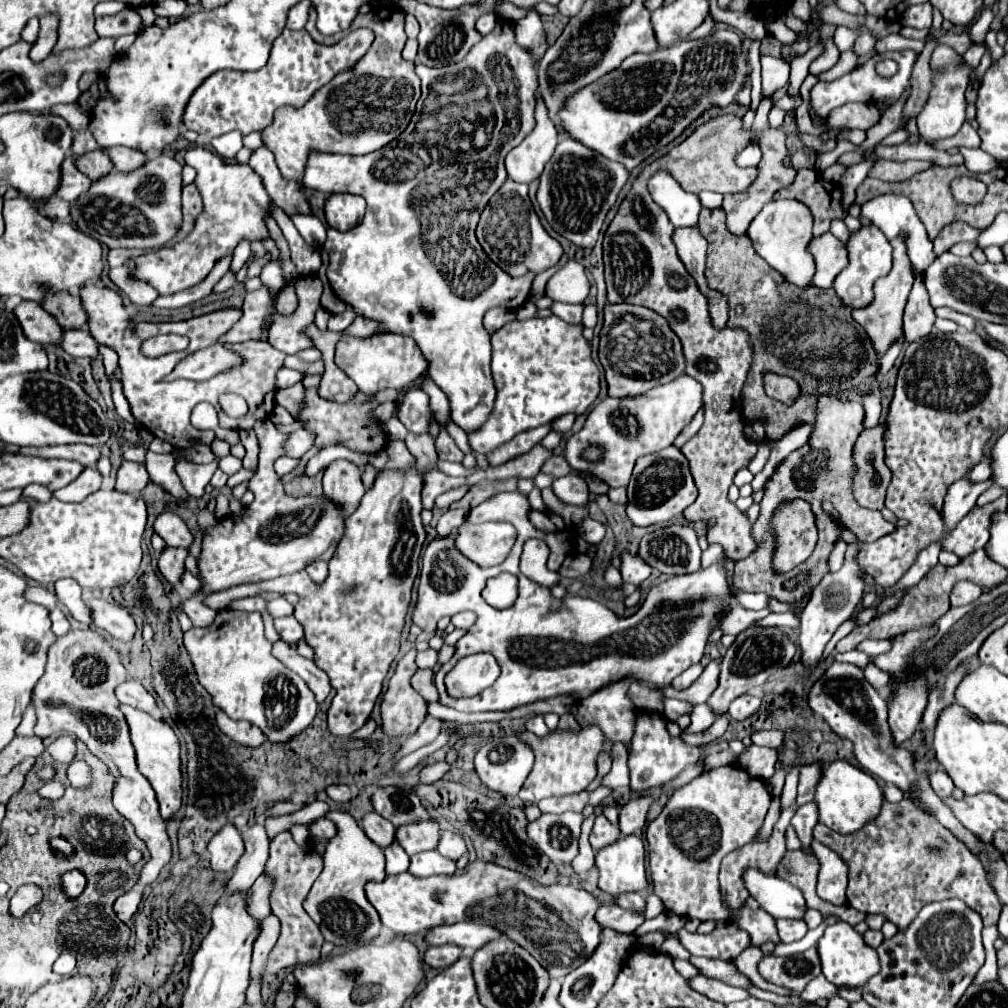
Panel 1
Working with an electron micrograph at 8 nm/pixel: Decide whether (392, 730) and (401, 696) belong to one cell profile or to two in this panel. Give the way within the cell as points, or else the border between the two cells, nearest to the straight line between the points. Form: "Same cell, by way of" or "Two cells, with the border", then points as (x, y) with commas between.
Same cell, by way of (391, 713)

